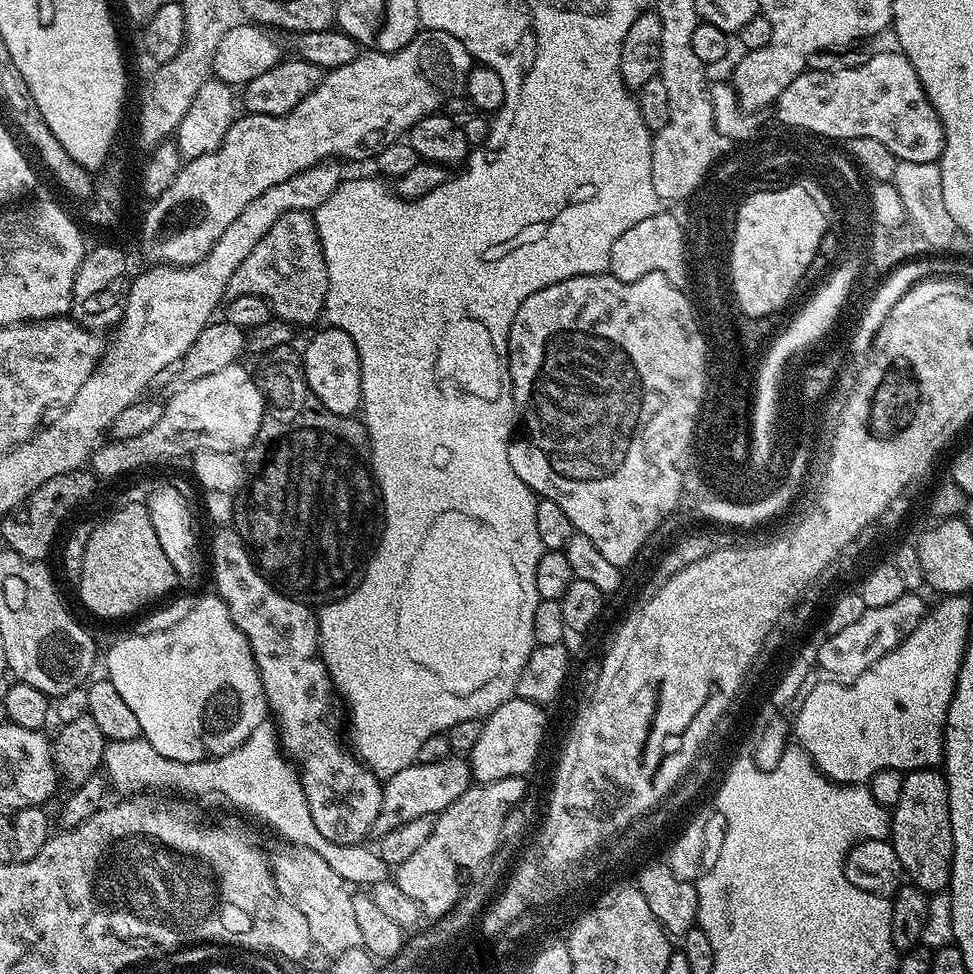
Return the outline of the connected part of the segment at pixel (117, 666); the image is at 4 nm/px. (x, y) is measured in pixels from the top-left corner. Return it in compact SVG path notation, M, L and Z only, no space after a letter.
M219 598L211 599L194 601L192 609L177 624L170 625L168 632L148 632L145 634L144 640L140 638L120 640L108 652L106 679L112 683L114 690L118 690L118 694L122 694L126 706L130 706L130 710L134 710L134 715L138 717L141 737L148 740L150 746L154 746L154 750L158 750L158 754L166 754L168 760L194 762L195 760L210 760L214 756L226 754L242 742L246 742L246 738L250 738L250 730L254 730L254 726L265 723L266 717L269 715L268 703L262 690L262 678L258 674L258 666L254 662L250 642L246 642L246 634L242 634L242 630L238 630L238 626L233 624L230 610L224 607Z

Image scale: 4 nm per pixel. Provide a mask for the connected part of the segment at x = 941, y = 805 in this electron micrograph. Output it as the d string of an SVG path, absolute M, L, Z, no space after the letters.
M918 768L905 775L902 798L898 798L890 812L890 843L894 846L894 854L898 854L905 877L915 887L929 894L949 887L952 878L952 827L948 781L943 771Z

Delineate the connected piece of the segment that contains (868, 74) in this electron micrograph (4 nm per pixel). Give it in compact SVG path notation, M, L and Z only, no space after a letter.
M879 52L873 54L866 63L854 70L834 70L833 72L814 72L805 70L800 73L776 100L774 113L788 128L801 128L816 136L825 136L828 142L847 142L850 138L874 138L891 150L897 161L937 163L944 152L944 127L928 101L922 82L910 66L903 52Z

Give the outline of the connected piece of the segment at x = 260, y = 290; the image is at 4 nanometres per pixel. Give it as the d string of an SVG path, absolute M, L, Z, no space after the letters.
M287 212L270 226L266 238L250 250L246 262L234 270L224 291L228 300L258 296L266 300L273 317L293 326L312 324L321 319L328 289L328 267L316 233L315 219L306 212Z

